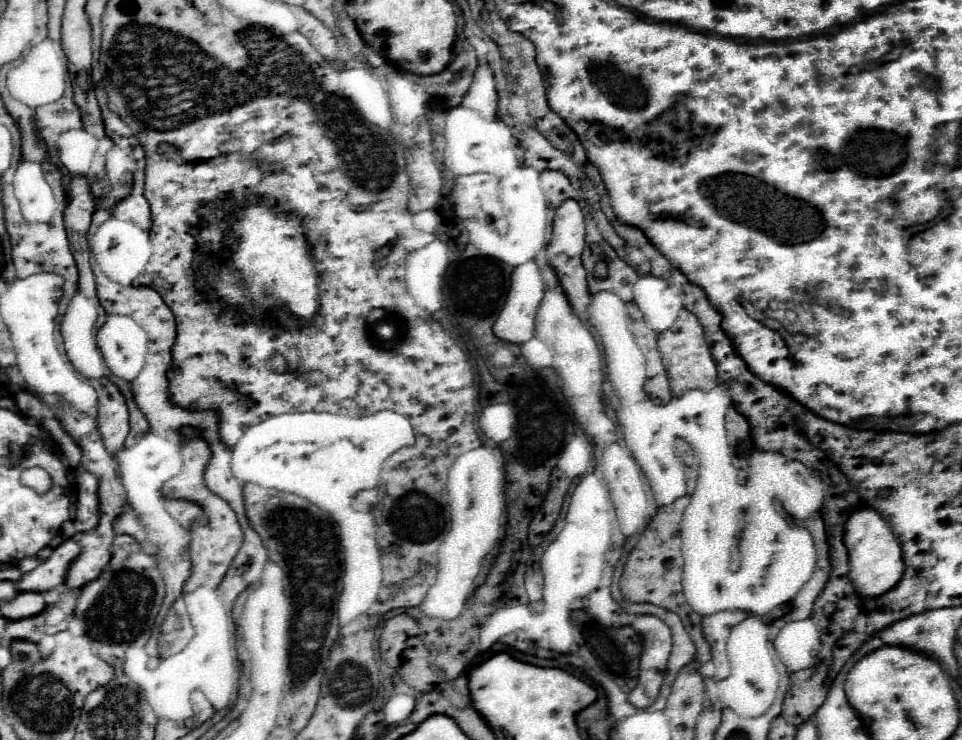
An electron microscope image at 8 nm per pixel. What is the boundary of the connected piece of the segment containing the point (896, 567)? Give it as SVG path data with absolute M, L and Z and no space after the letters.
M861 508L851 514L845 526L845 544L849 548L849 578L863 598L877 598L879 594L885 594L903 576L901 546L887 522L873 508Z

